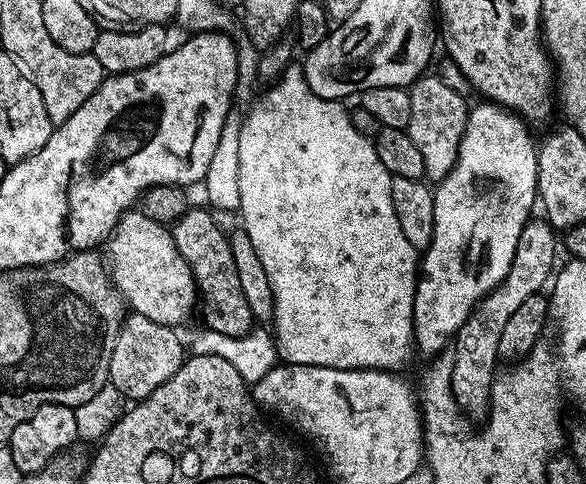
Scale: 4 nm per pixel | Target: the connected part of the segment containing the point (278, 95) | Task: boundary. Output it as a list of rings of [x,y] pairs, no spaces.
[[[289,68],[280,75],[278,81],[272,86],[256,103],[252,106],[252,111],[244,114],[244,123],[240,129],[238,136],[238,192],[240,193],[240,209],[238,218],[242,221],[242,228],[250,236],[250,244],[254,244],[254,252],[258,252],[258,260],[262,260],[262,268],[266,268],[266,276],[270,276],[270,288],[274,292],[274,316],[271,325],[276,326],[274,329],[274,341],[279,357],[285,363],[294,366],[329,366],[330,368],[338,368],[339,370],[392,370],[395,367],[396,358],[400,358],[404,354],[404,349],[410,346],[414,335],[412,333],[412,305],[414,304],[414,296],[416,295],[416,279],[418,277],[418,252],[414,248],[414,244],[410,244],[404,240],[402,236],[402,228],[398,228],[398,216],[394,216],[394,204],[390,200],[390,184],[392,183],[392,174],[386,168],[386,164],[382,164],[382,160],[378,160],[378,152],[376,151],[375,141],[366,136],[362,136],[362,132],[358,132],[358,128],[354,128],[352,123],[352,115],[349,107],[343,101],[333,100],[330,98],[319,98],[310,92],[310,88],[304,83],[304,72],[300,68]]]

